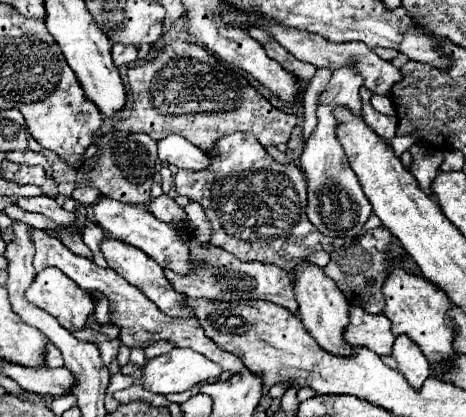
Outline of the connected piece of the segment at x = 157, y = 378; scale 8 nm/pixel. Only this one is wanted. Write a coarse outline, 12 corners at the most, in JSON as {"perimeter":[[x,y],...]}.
{"perimeter":[[174,348],[148,360],[142,386],[186,392],[220,376],[220,364]]}

